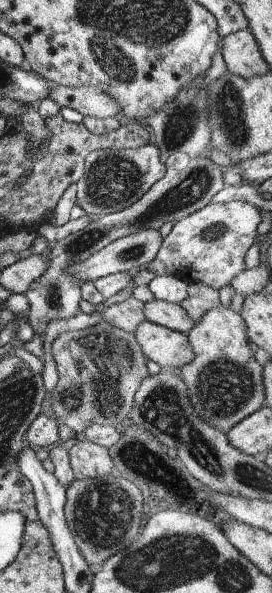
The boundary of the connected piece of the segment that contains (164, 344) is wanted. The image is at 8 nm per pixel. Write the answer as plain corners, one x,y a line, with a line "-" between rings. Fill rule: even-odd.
147,319
136,327
134,334
144,356
163,369
181,369
195,357
187,335

